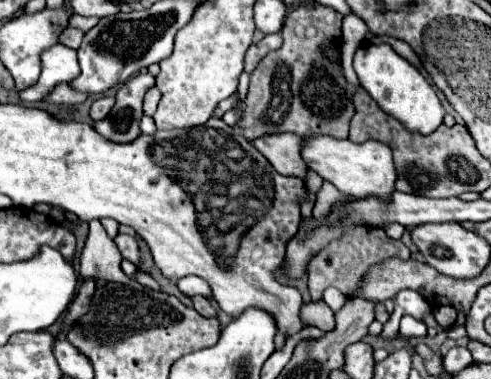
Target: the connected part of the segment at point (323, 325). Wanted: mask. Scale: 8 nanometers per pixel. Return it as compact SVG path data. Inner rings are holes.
M323 299L304 304L302 306L302 320L306 322L306 326L315 326L323 331L330 331L336 326L334 312Z

